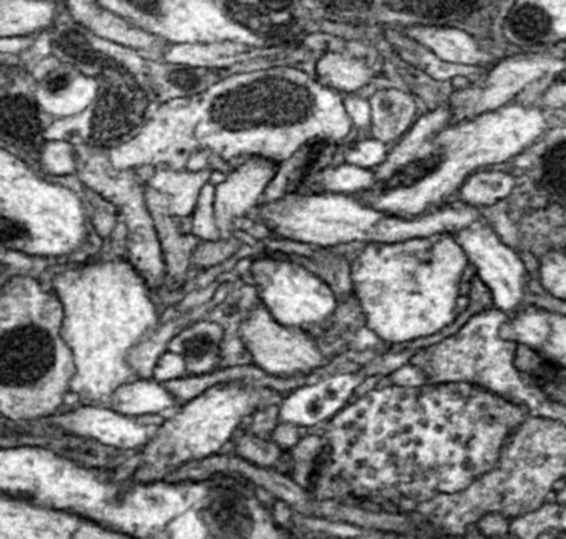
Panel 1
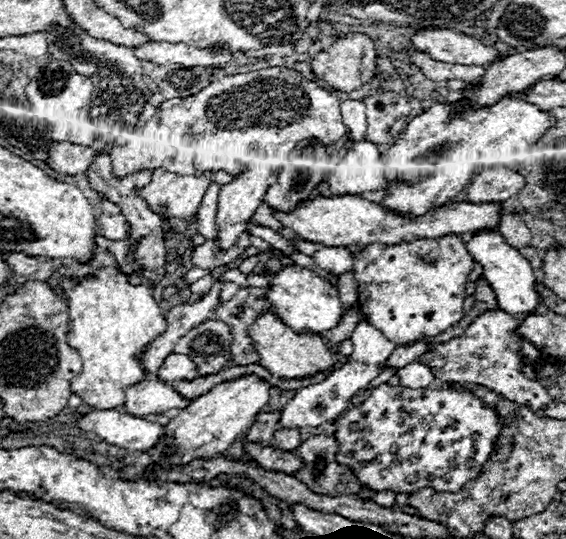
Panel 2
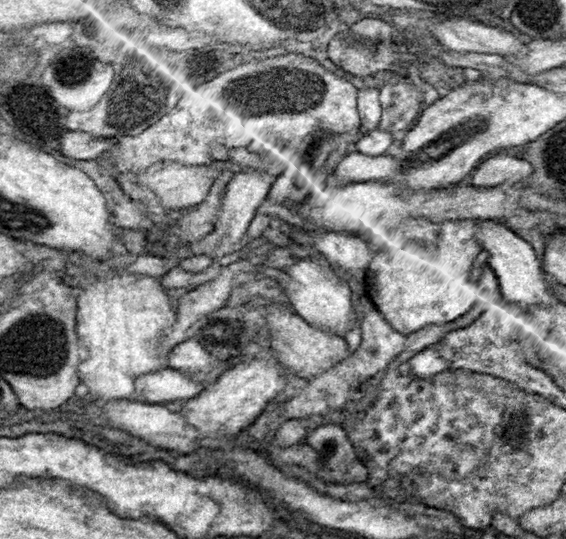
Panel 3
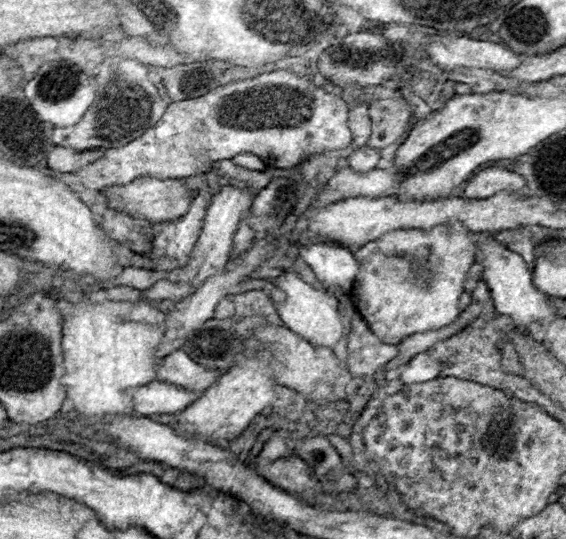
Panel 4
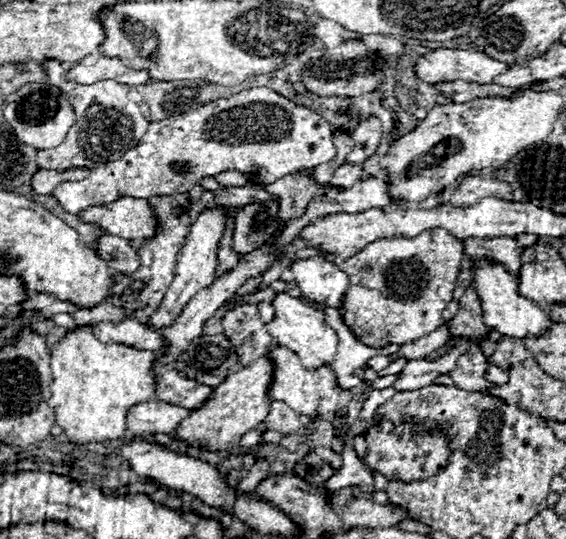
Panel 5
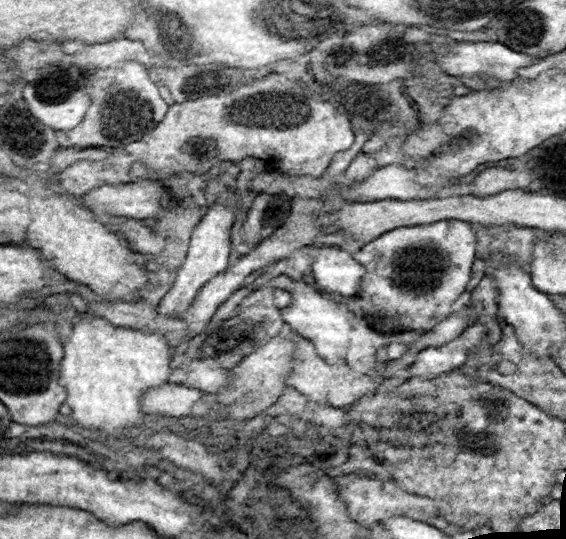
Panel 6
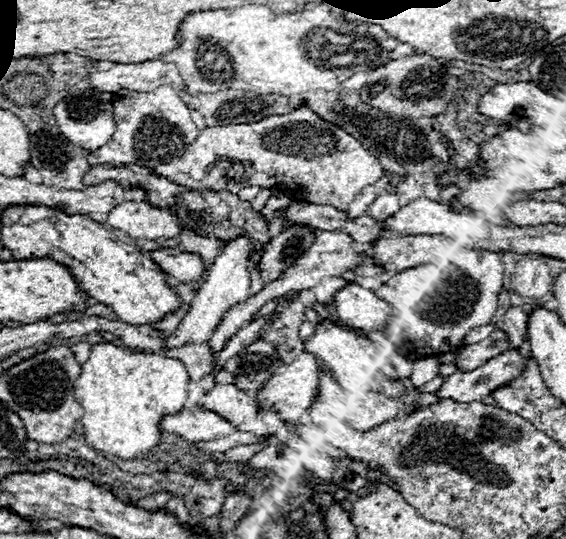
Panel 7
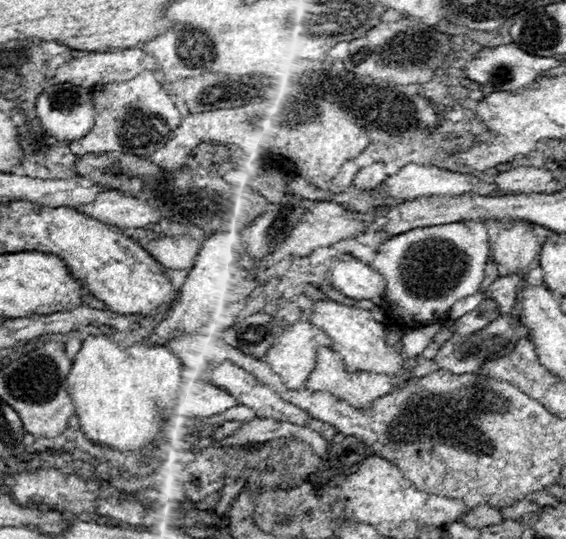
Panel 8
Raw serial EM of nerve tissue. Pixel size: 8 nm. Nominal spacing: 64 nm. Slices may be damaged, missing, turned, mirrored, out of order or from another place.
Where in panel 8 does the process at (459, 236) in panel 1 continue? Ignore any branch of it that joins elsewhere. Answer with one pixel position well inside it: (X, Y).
(562, 347)

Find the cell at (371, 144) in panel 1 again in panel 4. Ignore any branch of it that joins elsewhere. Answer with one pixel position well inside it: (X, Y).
(365, 159)

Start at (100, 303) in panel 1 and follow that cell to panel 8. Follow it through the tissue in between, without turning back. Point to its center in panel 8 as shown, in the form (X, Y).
(120, 394)

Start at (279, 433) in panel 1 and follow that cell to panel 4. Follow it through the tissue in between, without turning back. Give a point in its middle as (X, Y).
(276, 448)

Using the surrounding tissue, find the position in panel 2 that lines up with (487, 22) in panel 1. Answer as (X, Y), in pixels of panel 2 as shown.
(482, 22)

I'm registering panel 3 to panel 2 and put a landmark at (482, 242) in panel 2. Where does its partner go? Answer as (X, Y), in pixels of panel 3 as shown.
(486, 229)

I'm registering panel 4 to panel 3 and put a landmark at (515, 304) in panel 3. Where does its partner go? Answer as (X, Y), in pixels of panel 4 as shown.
(508, 315)

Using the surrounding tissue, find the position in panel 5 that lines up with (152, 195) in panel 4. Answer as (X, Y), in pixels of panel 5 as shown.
(136, 214)

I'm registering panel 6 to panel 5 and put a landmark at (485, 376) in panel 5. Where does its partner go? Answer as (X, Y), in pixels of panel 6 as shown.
(496, 368)

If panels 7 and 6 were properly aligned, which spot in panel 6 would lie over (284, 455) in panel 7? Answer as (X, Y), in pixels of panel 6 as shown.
(269, 426)

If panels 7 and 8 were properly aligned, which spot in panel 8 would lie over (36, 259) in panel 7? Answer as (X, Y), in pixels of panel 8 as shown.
(24, 251)

